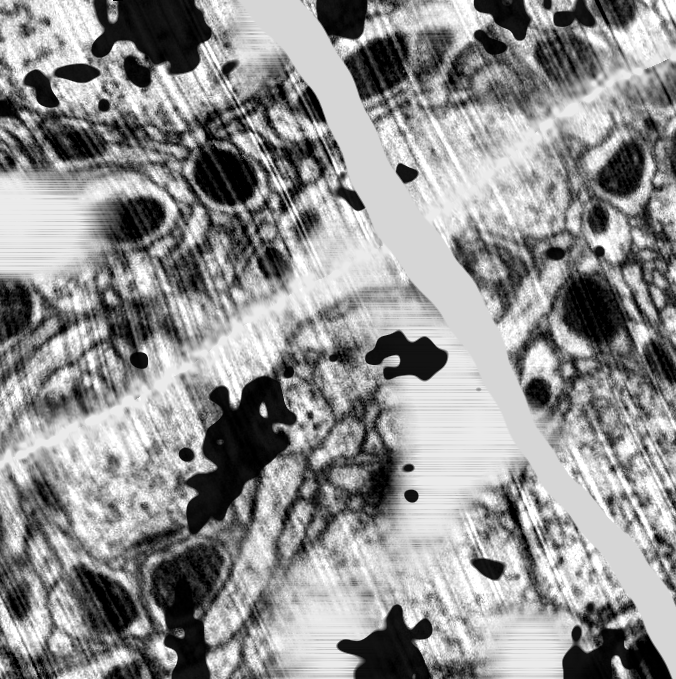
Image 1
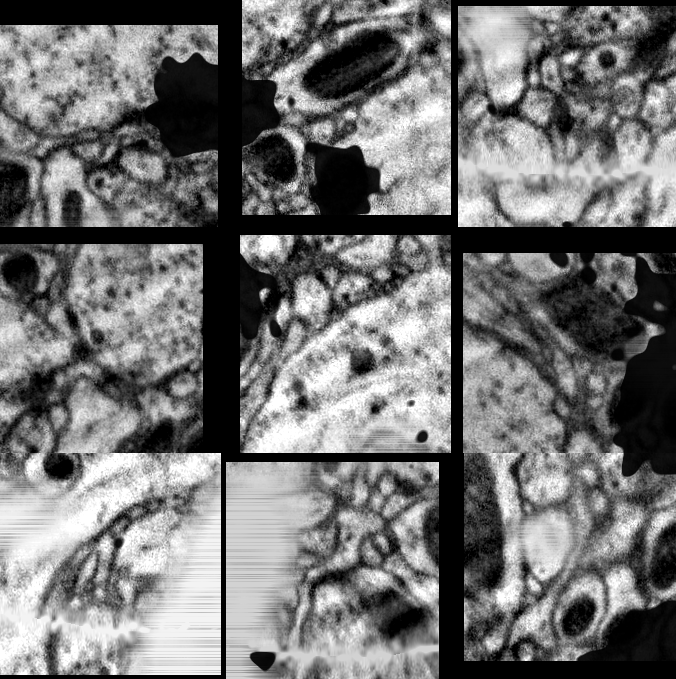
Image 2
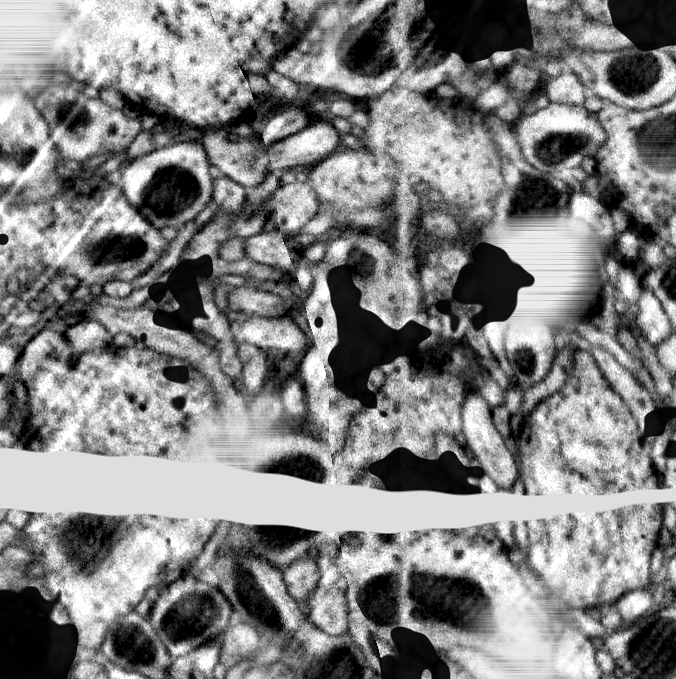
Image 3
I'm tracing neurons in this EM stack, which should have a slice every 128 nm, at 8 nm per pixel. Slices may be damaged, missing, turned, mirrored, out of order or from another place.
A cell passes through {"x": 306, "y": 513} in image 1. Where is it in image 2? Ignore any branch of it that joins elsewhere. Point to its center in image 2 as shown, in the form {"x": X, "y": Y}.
{"x": 312, "y": 298}

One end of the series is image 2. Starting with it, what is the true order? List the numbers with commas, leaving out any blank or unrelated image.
2, 1, 3

